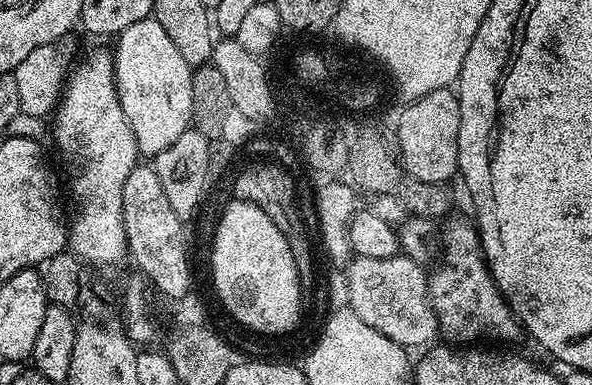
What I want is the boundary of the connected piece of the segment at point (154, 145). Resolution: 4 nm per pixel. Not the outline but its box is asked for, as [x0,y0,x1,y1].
[114,19,194,155]

